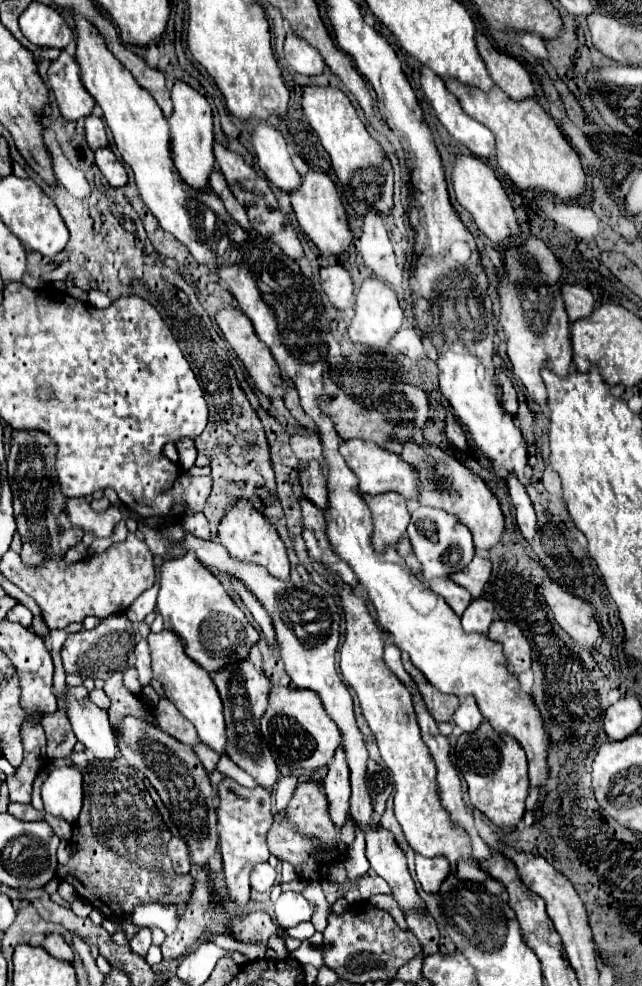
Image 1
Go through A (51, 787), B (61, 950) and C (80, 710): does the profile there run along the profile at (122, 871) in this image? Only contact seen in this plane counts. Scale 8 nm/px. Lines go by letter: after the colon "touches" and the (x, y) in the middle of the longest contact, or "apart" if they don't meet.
A: touches (82, 797)
B: apart
C: touches (104, 759)

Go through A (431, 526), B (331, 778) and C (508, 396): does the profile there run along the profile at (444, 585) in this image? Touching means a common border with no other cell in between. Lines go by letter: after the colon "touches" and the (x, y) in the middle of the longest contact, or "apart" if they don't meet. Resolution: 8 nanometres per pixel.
A: touches (438, 577)
B: apart
C: apart

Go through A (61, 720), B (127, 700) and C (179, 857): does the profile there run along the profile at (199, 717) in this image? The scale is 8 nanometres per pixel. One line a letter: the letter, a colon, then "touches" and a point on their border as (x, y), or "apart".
A: apart
B: apart
C: apart

